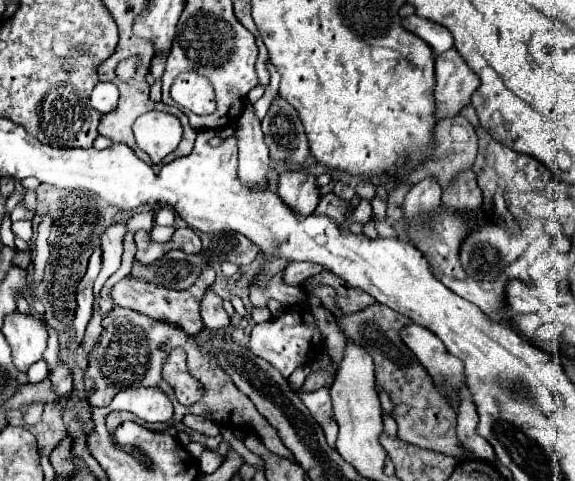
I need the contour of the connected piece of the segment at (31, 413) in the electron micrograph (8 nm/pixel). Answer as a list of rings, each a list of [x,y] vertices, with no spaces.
[[[32,403],[32,405],[24,405],[22,407],[22,413],[24,413],[24,421],[26,425],[36,425],[42,417],[42,409],[44,405],[42,403]]]

